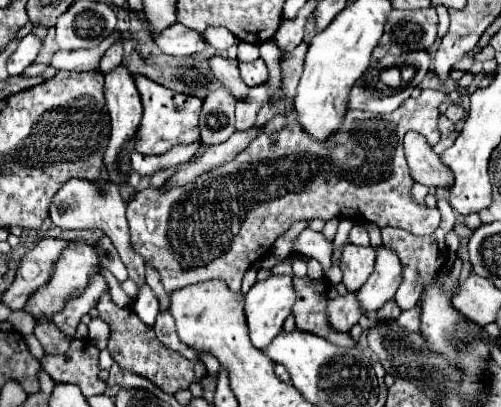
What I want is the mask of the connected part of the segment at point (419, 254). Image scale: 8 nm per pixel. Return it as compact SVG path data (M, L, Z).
M443 198L437 200L437 208L441 212L441 226L433 234L429 234L429 236L413 236L413 234L409 234L405 230L399 230L399 228L383 228L383 244L389 246L389 248L393 248L399 254L401 264L403 264L403 282L401 282L397 294L395 294L395 300L401 306L401 310L407 310L407 308L411 308L411 306L417 304L421 288L427 282L431 282L439 274L439 270L443 268L443 264L447 262L445 234L455 224L455 212L449 206L449 202L443 200Z

